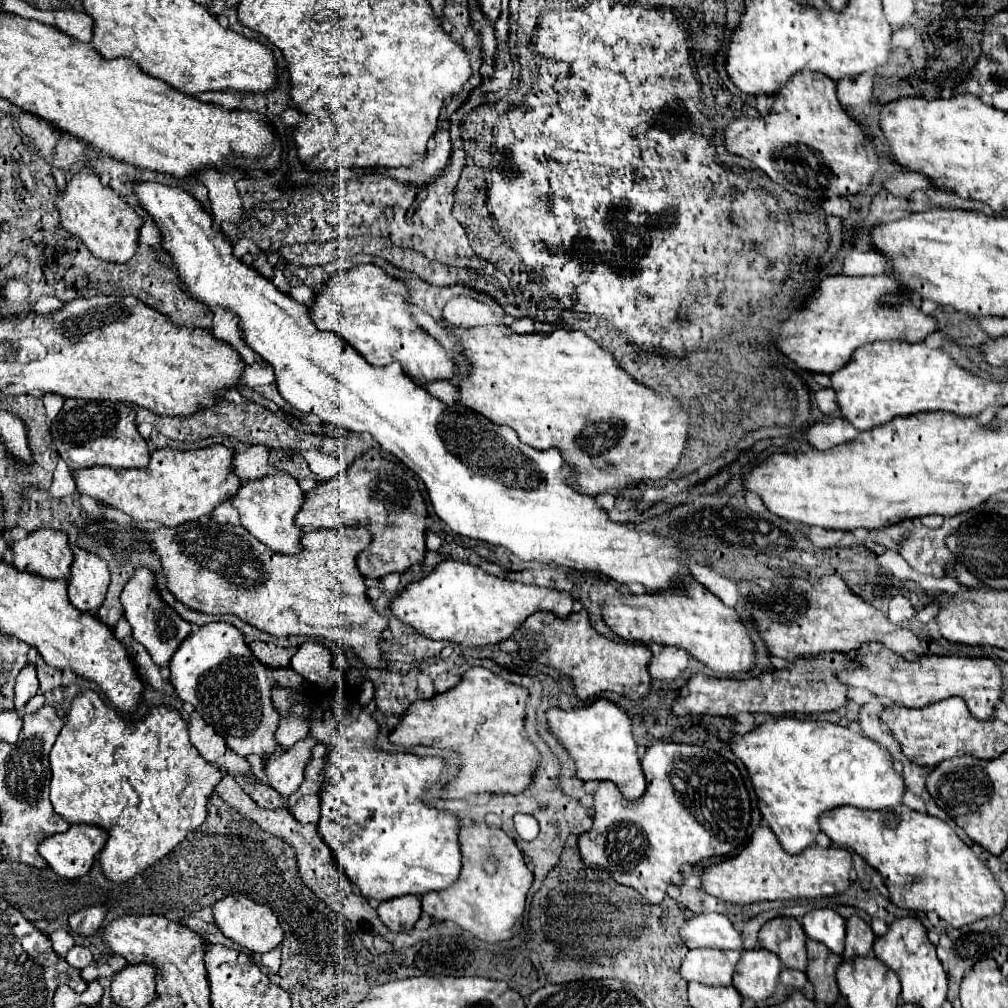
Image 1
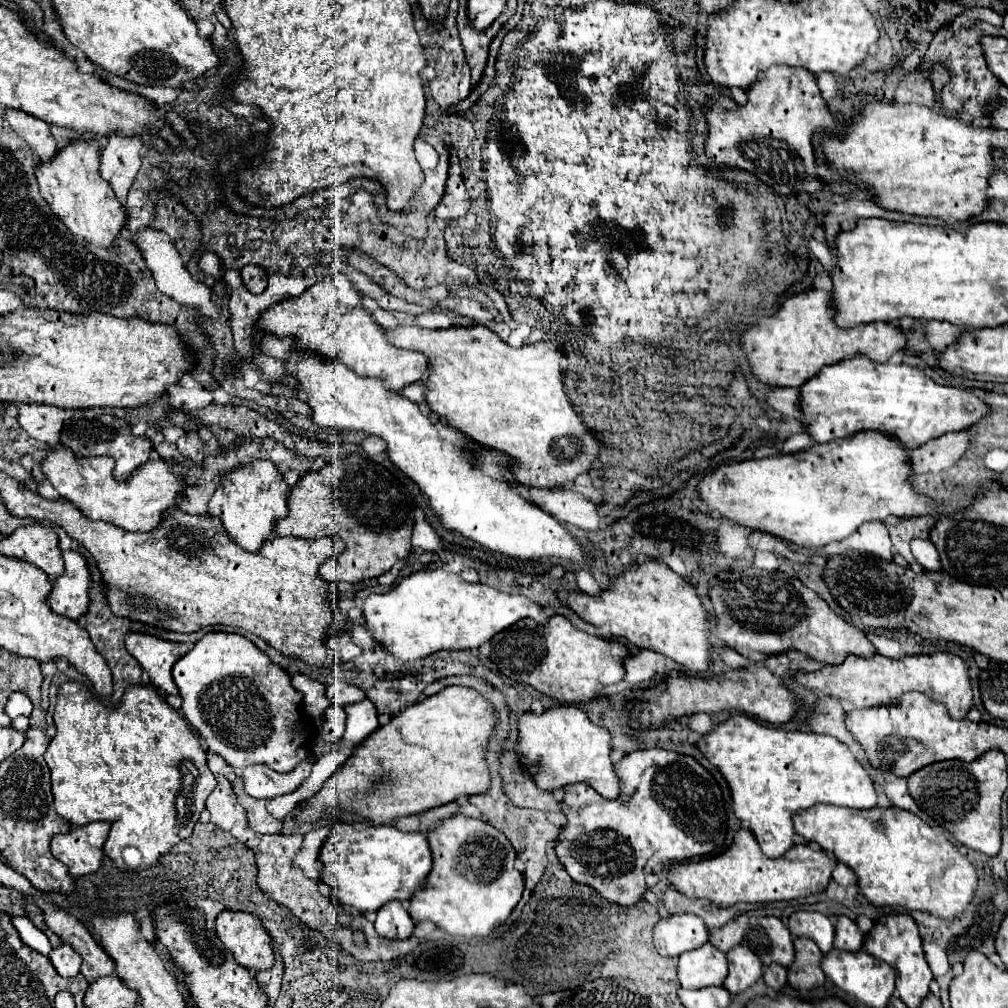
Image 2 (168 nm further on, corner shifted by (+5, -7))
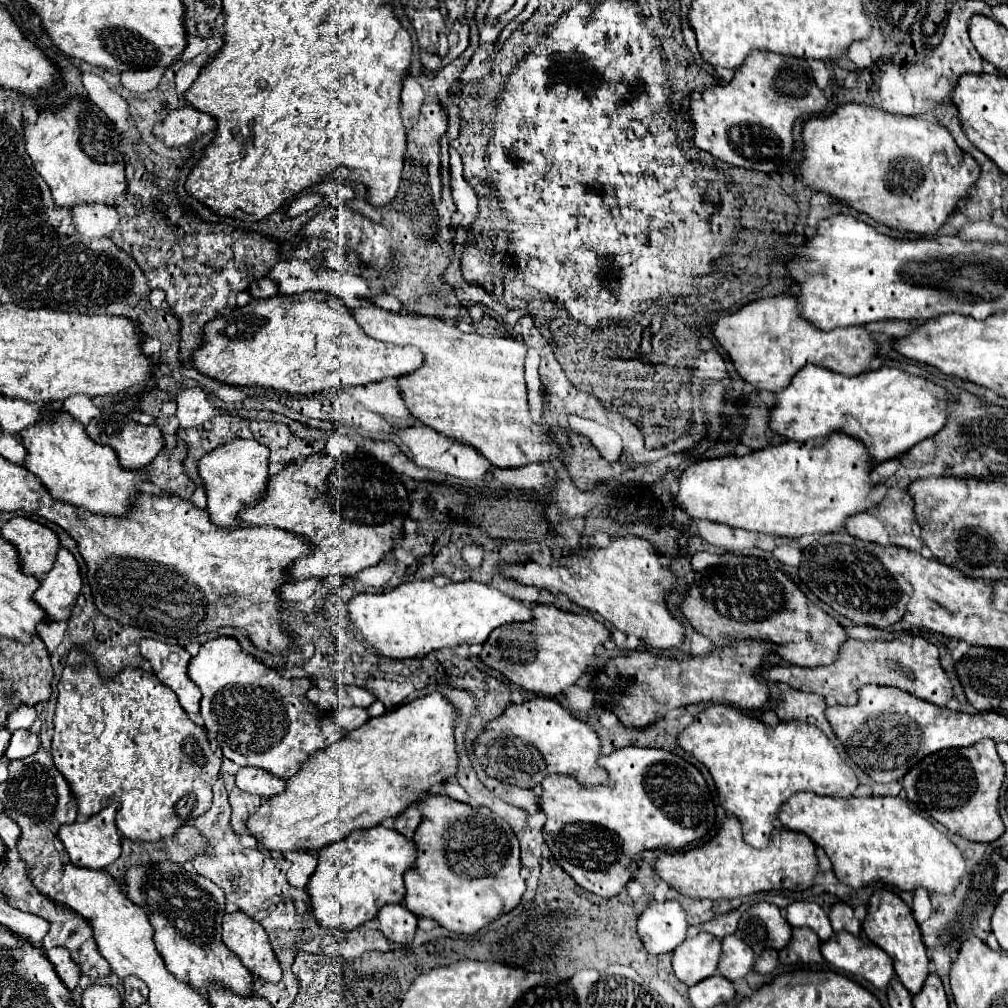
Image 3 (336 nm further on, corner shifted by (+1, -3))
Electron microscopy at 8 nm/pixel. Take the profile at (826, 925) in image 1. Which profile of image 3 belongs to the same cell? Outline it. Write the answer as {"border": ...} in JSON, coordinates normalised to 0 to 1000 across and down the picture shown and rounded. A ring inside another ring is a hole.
{"border":[[[789,894],[781,900],[781,914],[785,920],[805,920],[814,934],[826,928],[820,906],[807,894]]]}

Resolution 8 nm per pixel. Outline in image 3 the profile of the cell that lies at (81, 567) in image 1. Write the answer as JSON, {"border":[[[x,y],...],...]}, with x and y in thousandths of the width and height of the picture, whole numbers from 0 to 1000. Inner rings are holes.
{"border":[[[59,545],[53,564],[39,574],[33,596],[45,606],[49,616],[66,616],[80,586],[78,561],[66,545]]]}

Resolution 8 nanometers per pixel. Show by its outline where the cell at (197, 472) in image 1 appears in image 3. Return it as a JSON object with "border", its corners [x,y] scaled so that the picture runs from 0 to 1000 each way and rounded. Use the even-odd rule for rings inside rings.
{"border":[[[57,408],[55,414],[21,426],[19,432],[27,447],[25,463],[43,479],[51,493],[57,493],[57,497],[88,505],[90,509],[120,513],[126,509],[130,493],[138,489],[136,479],[146,477],[144,467],[120,465],[112,445],[88,436],[84,424],[78,418],[72,418],[64,408]]]}

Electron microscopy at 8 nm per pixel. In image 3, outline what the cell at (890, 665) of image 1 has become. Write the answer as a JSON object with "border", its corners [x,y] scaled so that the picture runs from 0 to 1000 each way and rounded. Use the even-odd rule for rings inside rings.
{"border":[[[894,630],[884,636],[850,636],[842,634],[832,644],[832,654],[818,662],[797,664],[785,662],[785,676],[783,680],[791,686],[811,688],[814,691],[824,691],[832,699],[848,699],[850,684],[856,680],[880,680],[900,686],[916,695],[922,695],[930,701],[936,701],[945,691],[945,682],[932,660],[932,646],[926,638],[918,636],[916,632]]]}

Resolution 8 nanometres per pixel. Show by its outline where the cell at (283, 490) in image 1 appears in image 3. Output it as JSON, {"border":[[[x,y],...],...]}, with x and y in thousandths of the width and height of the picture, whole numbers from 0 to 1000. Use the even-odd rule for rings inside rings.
{"border":[[[231,436],[227,439],[221,439],[211,447],[203,449],[195,457],[195,467],[201,485],[205,489],[205,509],[213,521],[219,523],[239,521],[235,517],[237,505],[241,505],[243,501],[251,501],[251,497],[259,495],[263,489],[265,475],[267,475],[265,459],[267,459],[267,445],[247,436]]]}

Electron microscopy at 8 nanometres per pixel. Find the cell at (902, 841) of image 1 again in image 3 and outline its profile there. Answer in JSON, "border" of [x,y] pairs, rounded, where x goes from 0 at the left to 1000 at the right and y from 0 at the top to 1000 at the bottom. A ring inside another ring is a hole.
{"border":[[[787,787],[771,811],[781,822],[797,824],[809,838],[816,840],[826,856],[828,870],[846,882],[874,874],[898,884],[918,880],[941,886],[957,864],[953,844],[892,791],[828,793],[811,791],[809,787]]]}

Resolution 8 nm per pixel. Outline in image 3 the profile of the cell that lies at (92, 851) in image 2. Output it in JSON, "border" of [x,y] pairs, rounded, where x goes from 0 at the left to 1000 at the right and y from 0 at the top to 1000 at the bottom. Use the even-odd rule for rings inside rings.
{"border":[[[108,799],[106,803],[98,805],[96,809],[90,809],[88,813],[74,814],[70,818],[61,818],[59,832],[63,834],[72,858],[86,860],[86,862],[104,862],[106,858],[110,858],[112,854],[118,852],[120,830],[114,820],[114,807],[116,807],[116,799]]]}

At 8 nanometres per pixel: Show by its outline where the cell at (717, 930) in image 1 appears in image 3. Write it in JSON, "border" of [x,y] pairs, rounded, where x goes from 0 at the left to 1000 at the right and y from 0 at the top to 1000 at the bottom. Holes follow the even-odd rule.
{"border":[[[644,894],[632,912],[632,926],[638,939],[648,945],[664,945],[682,930],[680,904],[672,894]]]}

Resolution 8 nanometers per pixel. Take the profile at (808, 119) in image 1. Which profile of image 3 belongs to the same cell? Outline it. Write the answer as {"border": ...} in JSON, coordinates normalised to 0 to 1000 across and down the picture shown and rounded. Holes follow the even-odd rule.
{"border":[[[765,51],[743,53],[721,84],[689,88],[684,98],[689,144],[723,164],[757,172],[771,172],[779,166],[779,160],[787,150],[787,120],[791,116],[814,112],[820,104],[799,59]]]}

